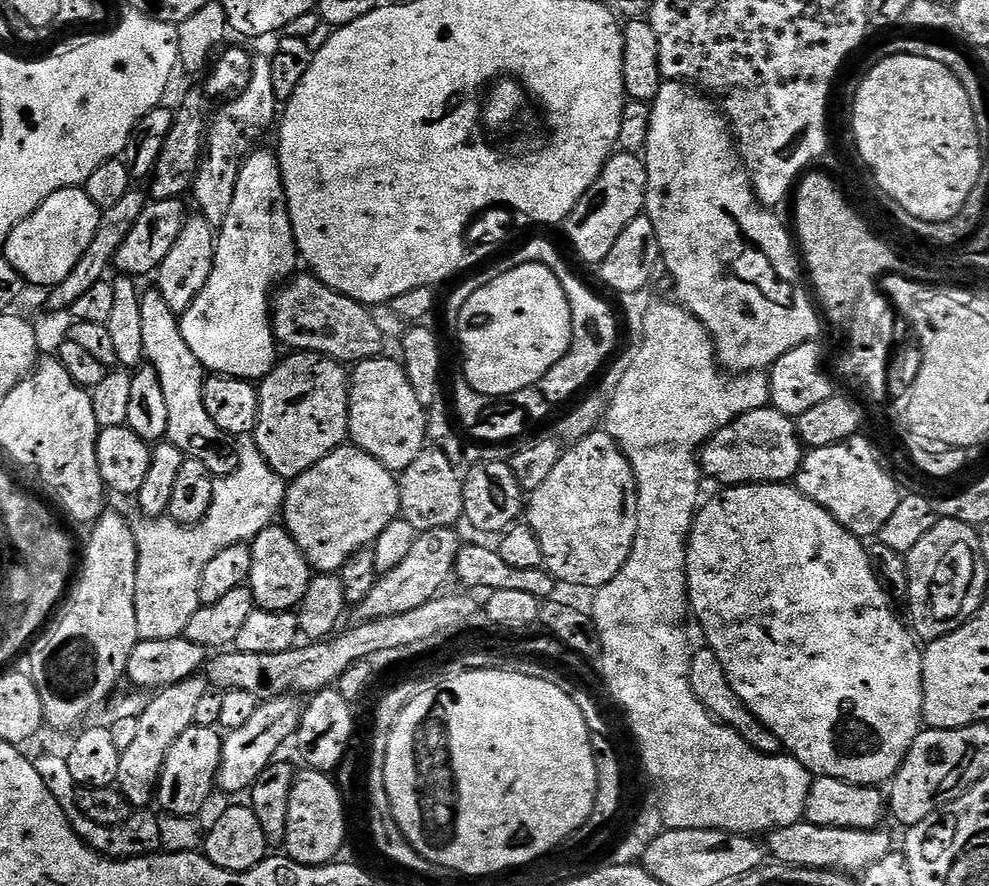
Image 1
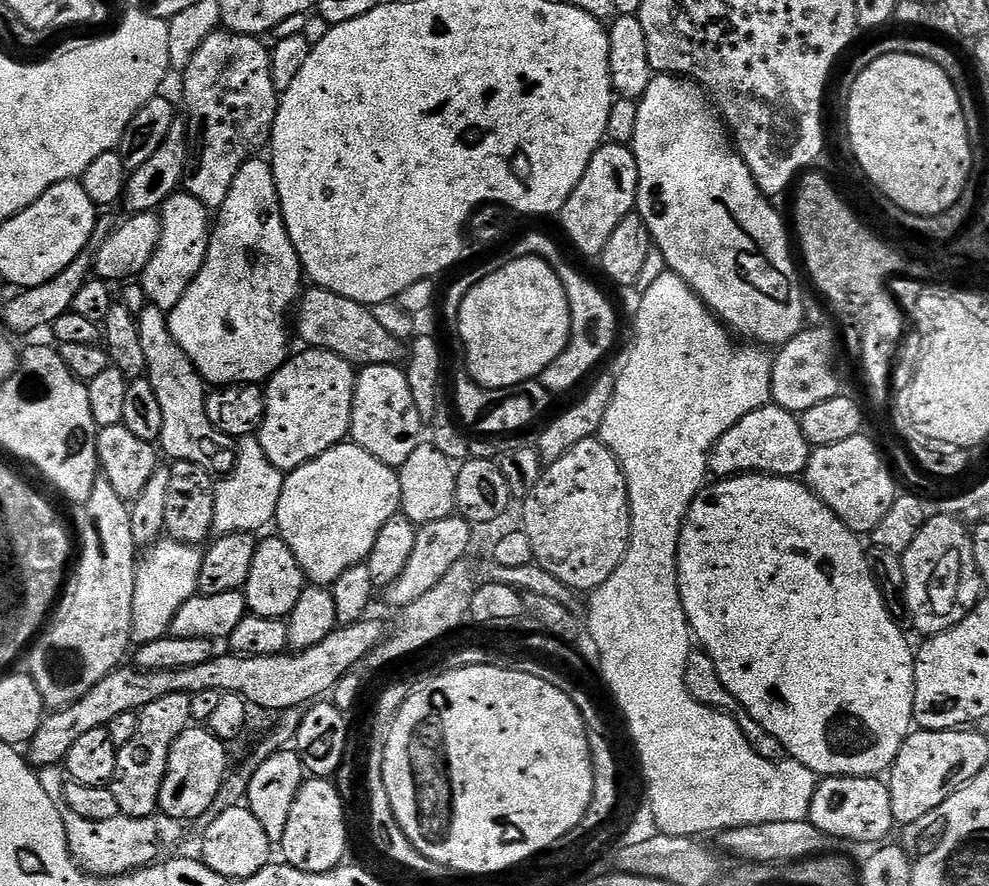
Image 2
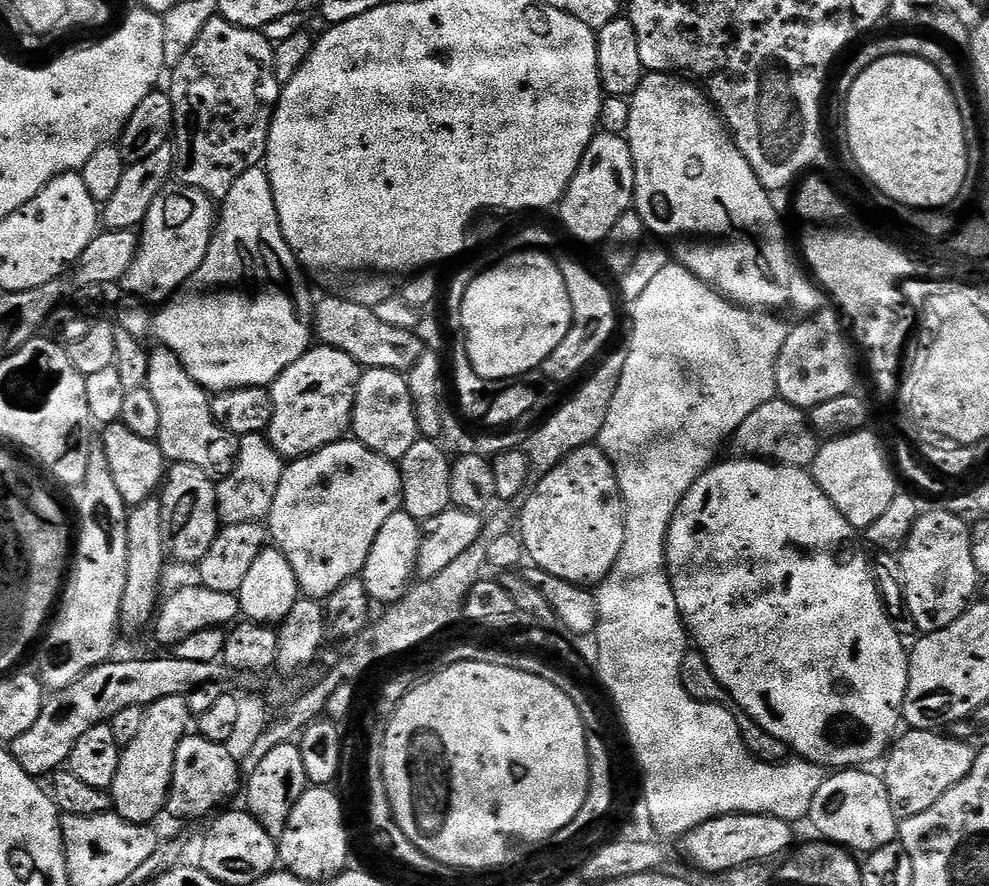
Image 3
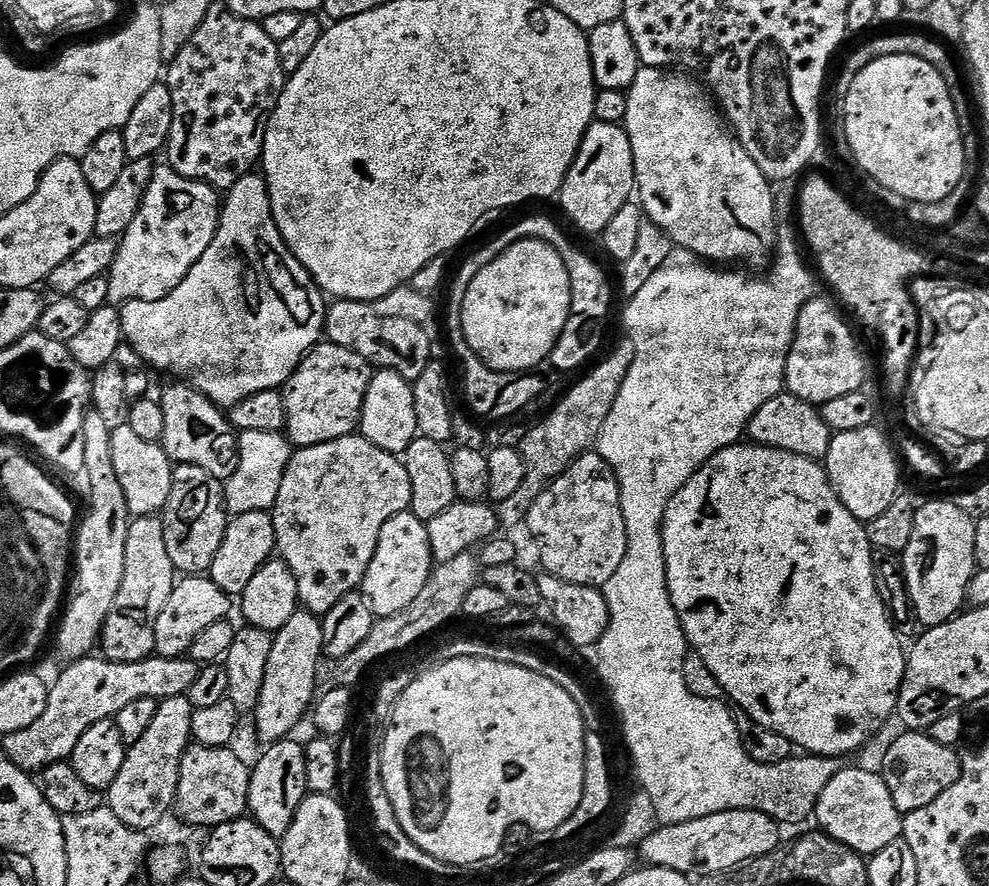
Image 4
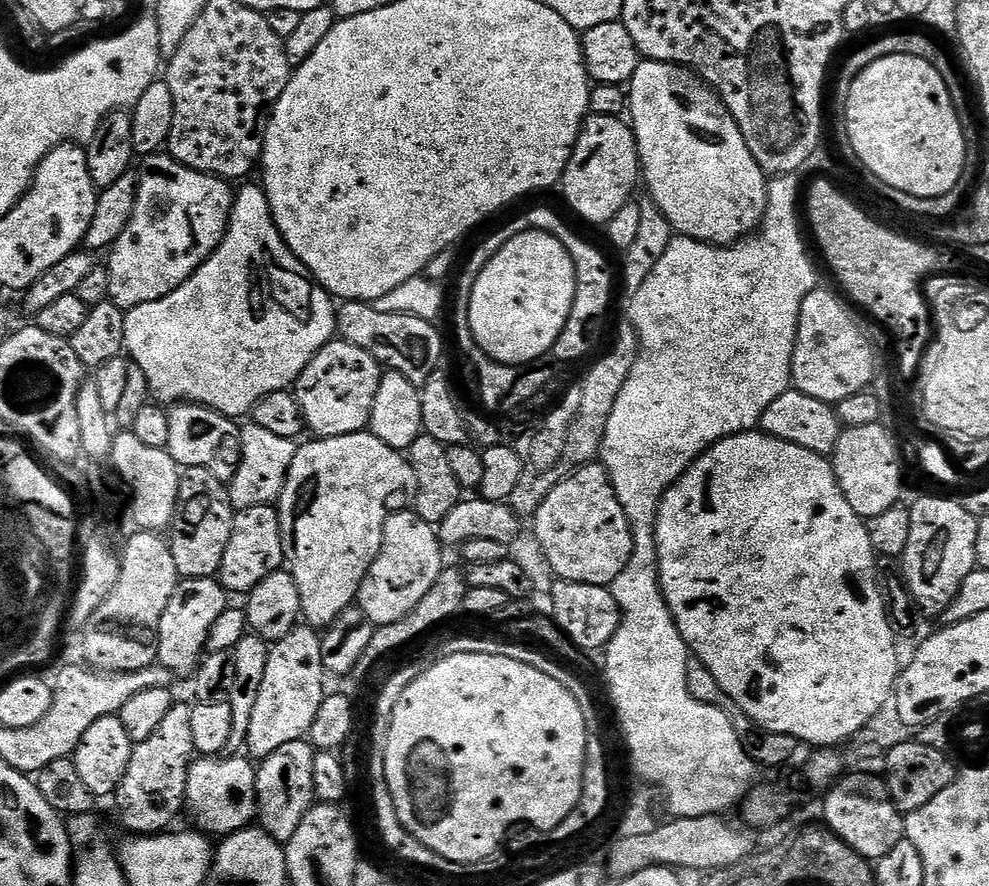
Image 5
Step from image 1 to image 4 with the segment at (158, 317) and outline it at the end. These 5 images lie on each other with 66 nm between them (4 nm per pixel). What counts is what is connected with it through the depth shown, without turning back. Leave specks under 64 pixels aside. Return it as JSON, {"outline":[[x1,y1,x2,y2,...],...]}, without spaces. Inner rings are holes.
{"outline":[[183,382,172,385,158,396,162,414,166,414,166,430,162,447,176,464,202,466,214,478,226,482,238,459,238,436,227,415,212,401,206,399,196,388]]}

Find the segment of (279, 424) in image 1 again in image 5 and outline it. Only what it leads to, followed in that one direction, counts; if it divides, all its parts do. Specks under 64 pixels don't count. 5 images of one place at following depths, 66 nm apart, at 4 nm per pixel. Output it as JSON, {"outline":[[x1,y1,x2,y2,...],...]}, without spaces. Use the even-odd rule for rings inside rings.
{"outline":[[333,338,302,370,294,385,294,395,300,407,301,417,306,425,307,431,316,438,327,438,330,436,345,436,362,432,368,428,370,422,370,410,374,410,374,394,378,394,378,386,382,375,382,366,366,350,361,350,350,342]]}

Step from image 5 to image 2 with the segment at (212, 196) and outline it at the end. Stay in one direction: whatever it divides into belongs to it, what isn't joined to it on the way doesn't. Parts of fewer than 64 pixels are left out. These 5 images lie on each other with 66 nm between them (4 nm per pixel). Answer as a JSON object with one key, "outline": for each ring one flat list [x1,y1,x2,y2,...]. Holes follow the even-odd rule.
{"outline":[[186,191,175,192,158,210,160,218,160,241,154,250,154,258,146,266,146,270,138,278,138,285,144,291,149,305,160,308,165,314,172,311,178,302,182,302,182,294,194,282,198,270,202,270,204,259,208,253,210,235,210,209,202,206,198,198]]}

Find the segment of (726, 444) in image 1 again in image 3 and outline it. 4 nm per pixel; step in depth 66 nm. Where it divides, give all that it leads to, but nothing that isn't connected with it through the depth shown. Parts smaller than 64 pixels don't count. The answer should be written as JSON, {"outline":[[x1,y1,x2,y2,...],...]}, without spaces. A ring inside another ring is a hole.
{"outline":[[779,398,766,402,766,406,758,406,758,410,754,410,754,414,750,414,750,418,738,426,734,437,734,445,741,457,771,460,773,464,807,469,811,469,818,458,821,443,809,413]]}

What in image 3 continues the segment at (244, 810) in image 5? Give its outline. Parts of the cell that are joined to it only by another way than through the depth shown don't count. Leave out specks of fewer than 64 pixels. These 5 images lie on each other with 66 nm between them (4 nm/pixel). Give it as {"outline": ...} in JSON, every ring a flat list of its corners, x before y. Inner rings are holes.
{"outline":[[189,734,178,746,178,754,174,754,174,774,168,791,167,815,177,816,180,820,200,820,208,815,211,817,217,809,227,805,241,788,240,765,230,756,226,744,210,742,199,734]]}

